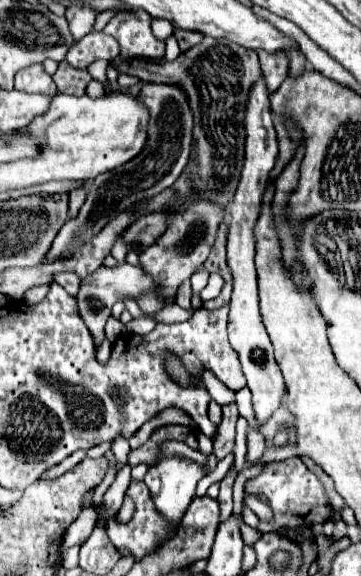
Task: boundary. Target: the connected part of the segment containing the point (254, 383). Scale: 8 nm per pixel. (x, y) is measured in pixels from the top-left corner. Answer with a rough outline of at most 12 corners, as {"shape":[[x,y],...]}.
{"shape":[[263,79],[247,107],[245,163],[229,205],[229,341],[257,419],[285,381],[259,313],[253,225],[277,161]]}

